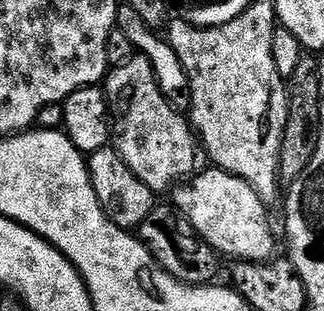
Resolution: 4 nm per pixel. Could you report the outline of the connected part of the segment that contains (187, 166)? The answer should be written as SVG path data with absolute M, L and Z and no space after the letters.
M134 54L123 64L111 67L104 81L104 91L111 109L117 113L112 120L113 147L118 149L120 158L124 158L128 170L132 170L132 174L136 174L136 178L140 178L144 186L148 186L155 194L166 191L169 193L175 185L185 181L195 171L194 163L198 160L198 152L200 156L200 144L196 139L196 133L191 121L162 93L157 80L156 64L151 57Z

